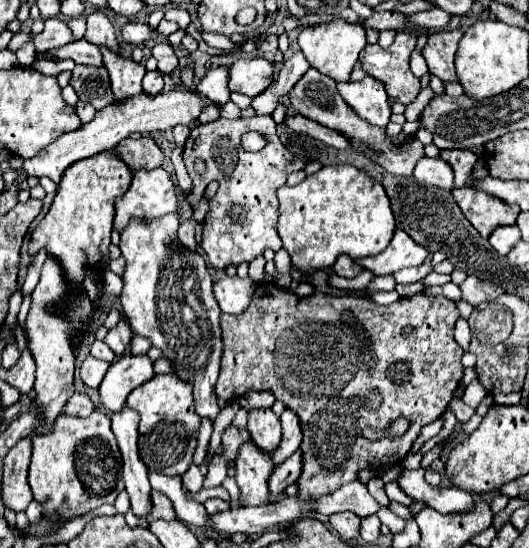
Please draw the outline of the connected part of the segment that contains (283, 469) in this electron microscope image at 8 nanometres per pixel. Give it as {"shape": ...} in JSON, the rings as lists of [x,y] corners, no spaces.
{"shape":[[[295,452],[291,458],[287,458],[283,464],[275,466],[271,478],[269,478],[269,492],[271,496],[281,496],[283,490],[293,484],[301,474],[301,452]]]}

